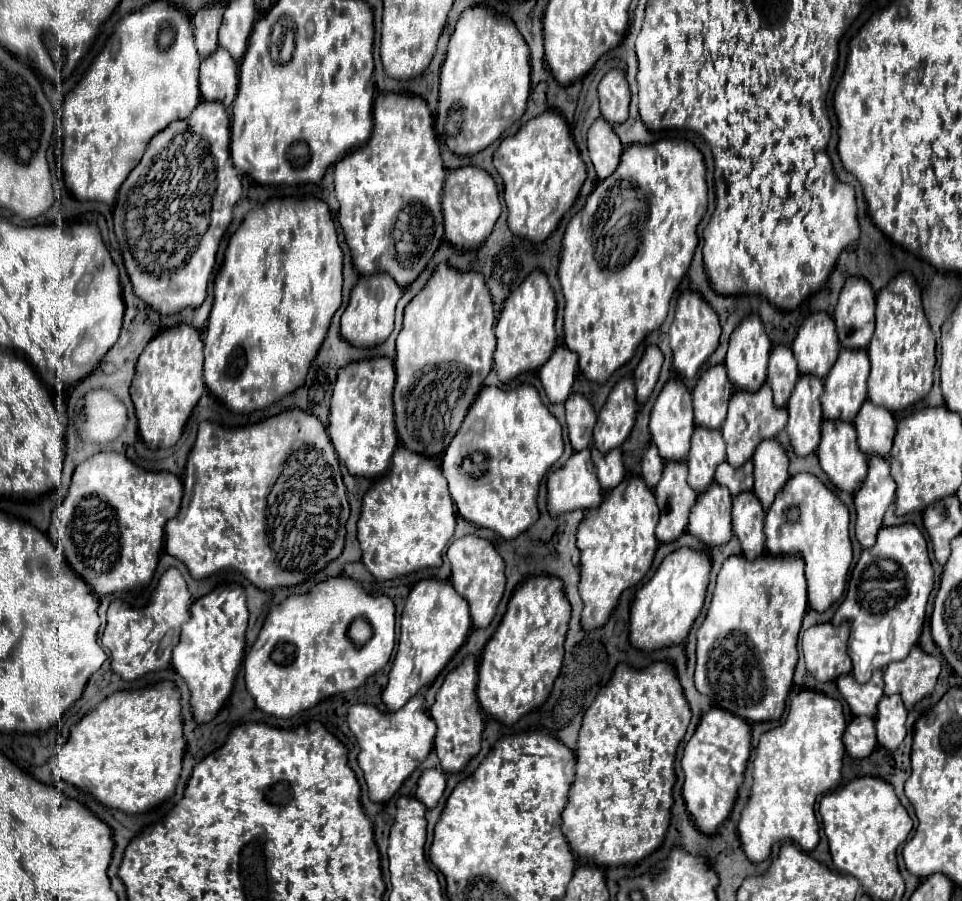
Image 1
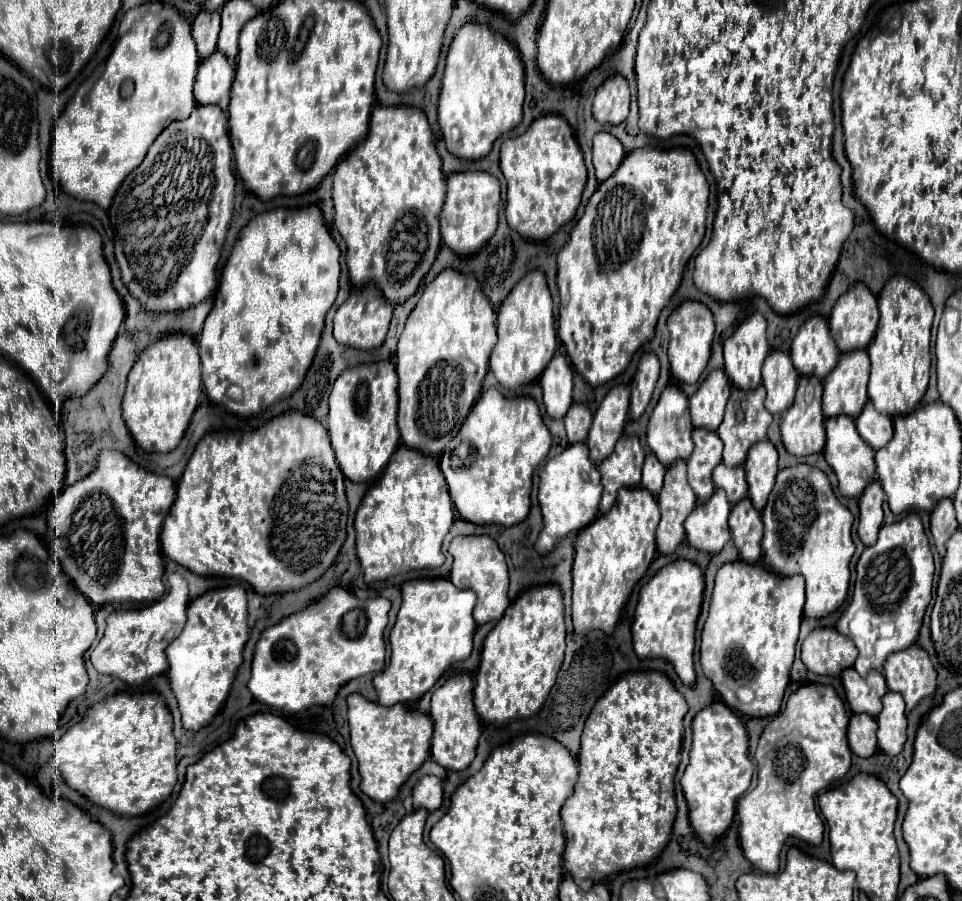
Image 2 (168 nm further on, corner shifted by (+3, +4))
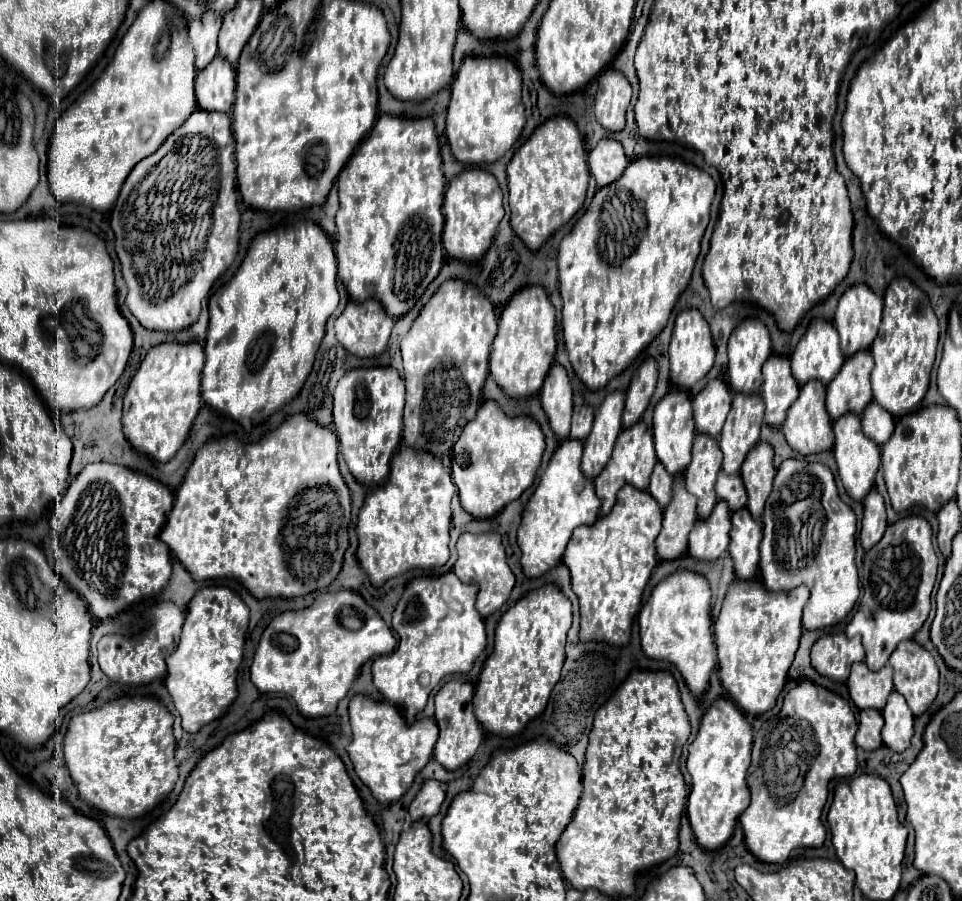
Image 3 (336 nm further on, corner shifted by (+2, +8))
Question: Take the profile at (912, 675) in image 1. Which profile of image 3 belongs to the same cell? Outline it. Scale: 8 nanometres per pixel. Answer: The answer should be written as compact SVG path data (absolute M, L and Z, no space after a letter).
M905 640L893 650L889 664L895 668L895 690L905 696L915 716L921 716L935 700L939 670L933 656L915 640Z

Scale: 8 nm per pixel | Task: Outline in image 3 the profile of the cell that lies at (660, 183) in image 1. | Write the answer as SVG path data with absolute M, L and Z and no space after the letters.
M653 156L635 158L635 160L629 162L627 170L623 172L623 176L619 180L615 180L613 184L597 190L597 194L595 194L591 206L587 208L587 212L577 220L573 230L561 240L557 262L559 262L559 292L561 292L561 298L563 298L563 320L561 320L563 338L565 338L569 362L571 362L575 374L583 380L583 384L589 390L599 390L611 378L619 376L639 356L639 352L645 350L649 346L649 342L653 342L659 336L659 332L665 328L675 302L679 300L679 296L683 294L683 290L687 288L687 284L691 280L695 260L697 260L699 250L701 250L701 238L703 238L703 232L709 224L709 206L711 206L713 194L715 194L713 178L705 170L701 170L693 164L685 164L683 160L677 160L677 158L653 158Z

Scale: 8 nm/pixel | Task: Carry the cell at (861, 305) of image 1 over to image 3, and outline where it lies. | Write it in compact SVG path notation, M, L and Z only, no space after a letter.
M855 284L845 290L833 318L845 356L853 356L871 346L879 332L881 310L883 300L867 284Z

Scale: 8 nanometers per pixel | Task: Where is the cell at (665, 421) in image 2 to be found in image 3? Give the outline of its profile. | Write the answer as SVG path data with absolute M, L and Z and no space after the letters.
M671 390L657 406L653 416L653 438L655 438L655 450L659 462L669 470L669 474L677 476L683 474L685 468L691 462L691 444L695 438L695 422L691 412L691 400L689 394L683 390Z

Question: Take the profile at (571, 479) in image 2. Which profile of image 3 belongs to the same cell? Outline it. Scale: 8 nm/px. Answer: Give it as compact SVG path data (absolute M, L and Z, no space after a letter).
M565 440L555 450L549 466L541 474L541 482L523 508L517 542L521 546L521 568L527 578L539 578L547 570L561 564L565 546L573 530L581 524L591 526L599 518L601 502L593 490L593 482L581 472L583 444L579 440Z

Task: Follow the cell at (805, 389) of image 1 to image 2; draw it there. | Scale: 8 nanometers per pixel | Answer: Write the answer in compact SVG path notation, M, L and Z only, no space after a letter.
M800 376L798 390L792 406L782 414L782 442L792 456L808 456L822 452L826 444L824 436L824 416L822 416L822 382L818 378Z

